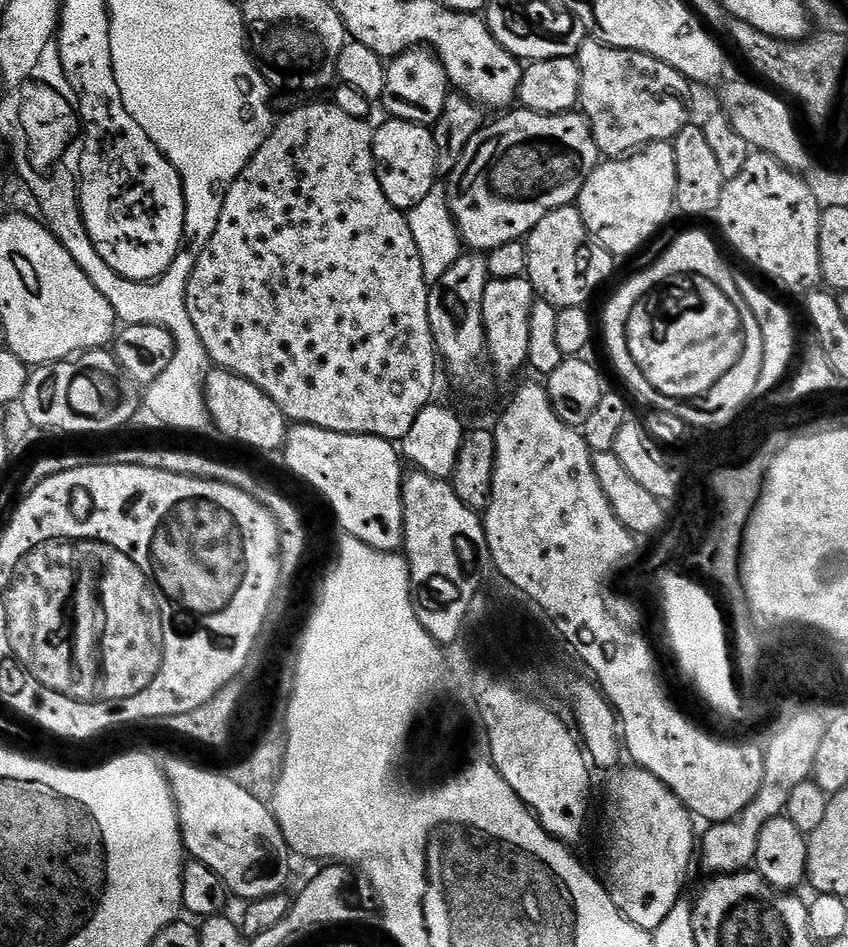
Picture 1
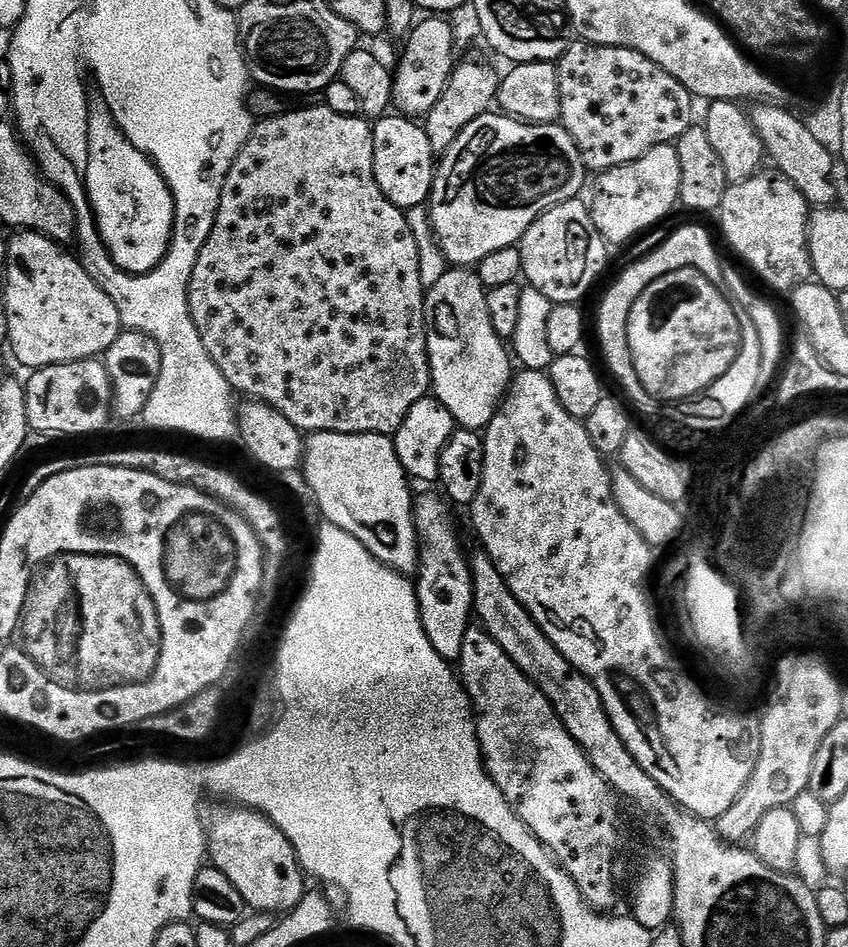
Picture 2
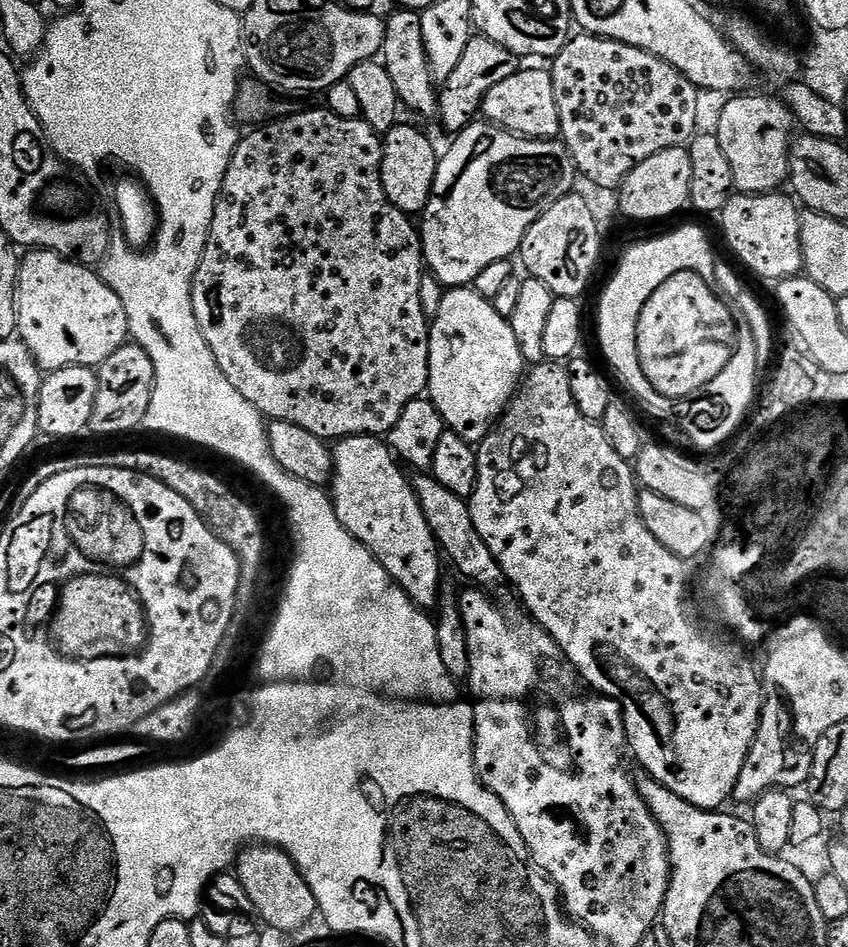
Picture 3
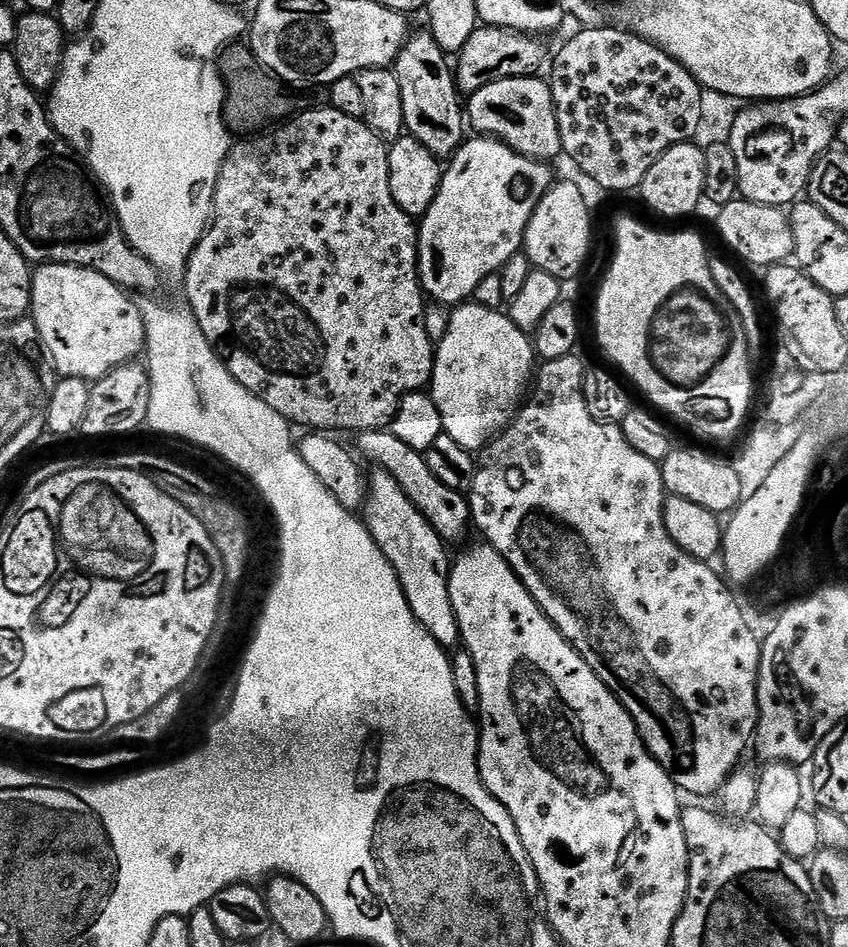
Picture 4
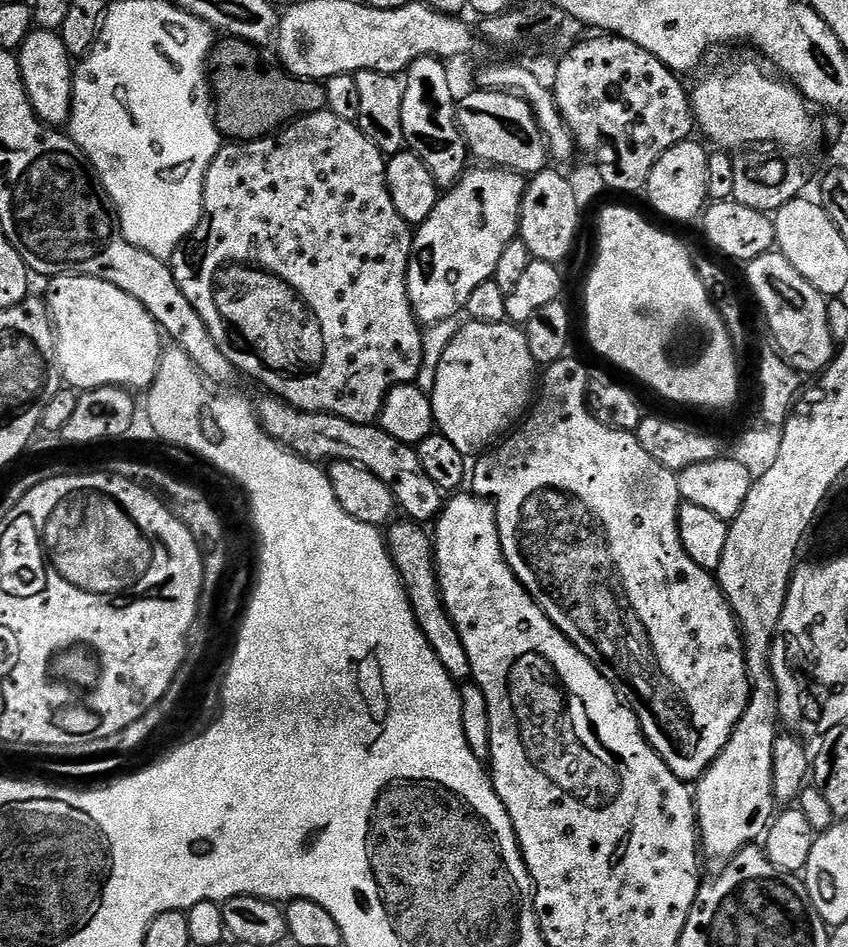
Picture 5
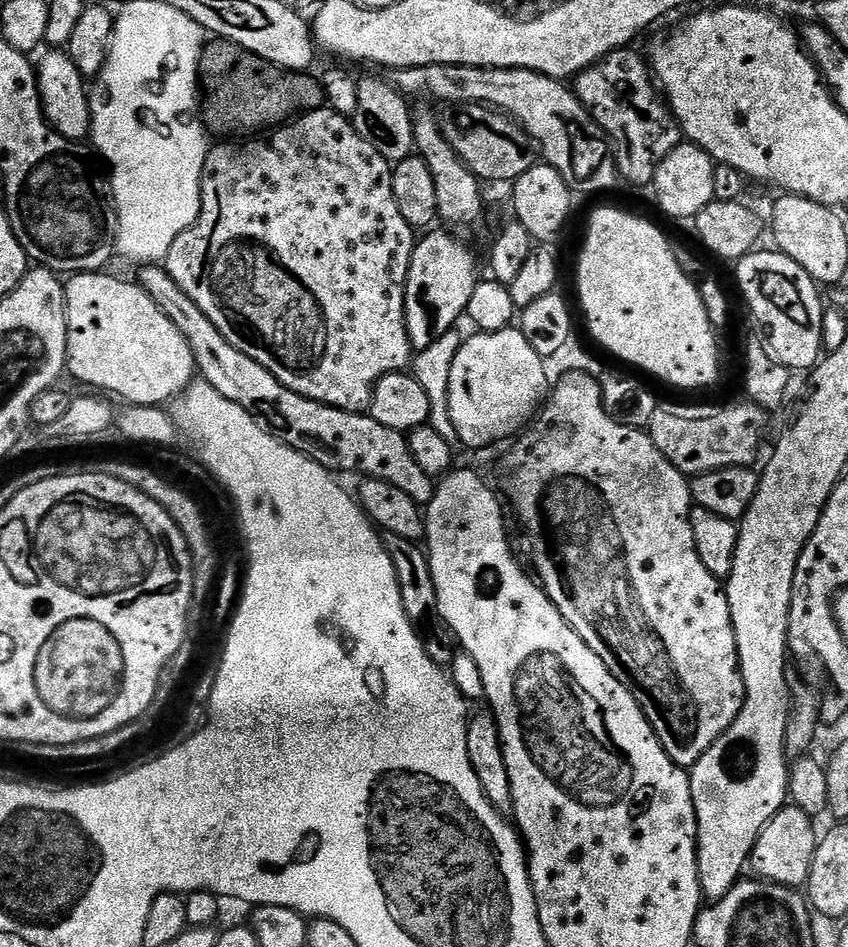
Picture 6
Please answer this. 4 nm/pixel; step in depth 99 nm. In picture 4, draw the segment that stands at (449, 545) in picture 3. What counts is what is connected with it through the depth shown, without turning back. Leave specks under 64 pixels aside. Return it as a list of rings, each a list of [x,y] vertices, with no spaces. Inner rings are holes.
[[[391,430],[362,432],[355,437],[355,440],[357,448],[355,451],[365,461],[373,460],[379,471],[390,474],[390,478],[394,478],[394,482],[402,486],[402,494],[406,494],[406,498],[410,498],[410,502],[420,511],[422,518],[426,518],[430,526],[434,526],[441,540],[445,542],[460,540],[467,534],[468,528],[470,532],[472,506],[468,502],[467,495],[458,490],[450,490],[450,486],[445,486],[431,472],[423,452],[406,446],[406,442],[401,442]]]

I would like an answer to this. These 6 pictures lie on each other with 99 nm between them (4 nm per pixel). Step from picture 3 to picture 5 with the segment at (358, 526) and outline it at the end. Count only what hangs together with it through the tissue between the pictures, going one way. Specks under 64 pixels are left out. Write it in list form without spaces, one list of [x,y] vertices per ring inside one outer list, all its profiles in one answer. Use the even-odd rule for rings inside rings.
[[[416,522],[393,523],[386,532],[386,543],[392,554],[392,561],[400,571],[400,581],[404,583],[404,590],[408,594],[408,601],[412,607],[412,613],[416,624],[422,630],[426,642],[438,654],[438,662],[446,666],[446,674],[450,674],[453,680],[464,682],[471,677],[472,667],[470,658],[466,658],[466,646],[462,646],[462,638],[454,626],[454,622],[448,616],[444,605],[444,599],[440,593],[440,582],[436,579],[436,557],[434,544],[423,532],[421,525]]]

